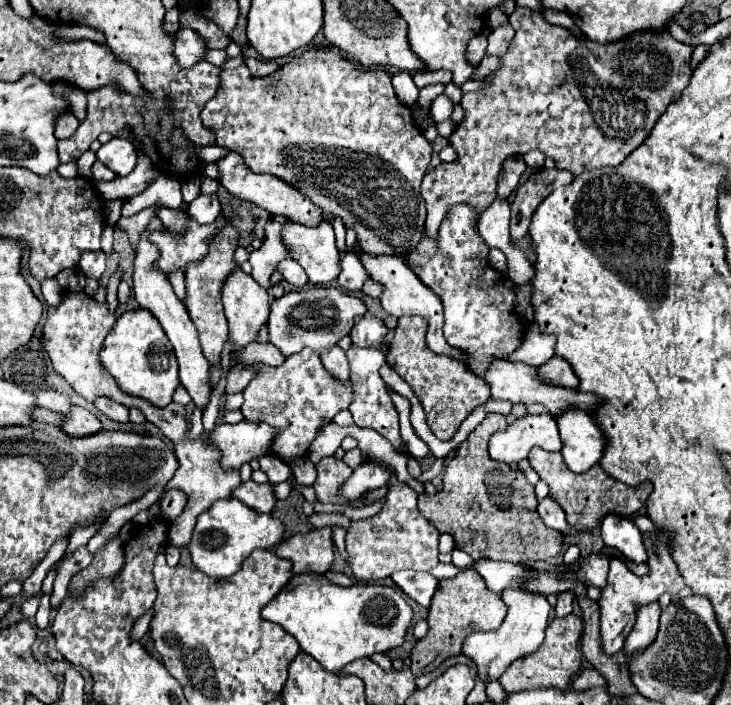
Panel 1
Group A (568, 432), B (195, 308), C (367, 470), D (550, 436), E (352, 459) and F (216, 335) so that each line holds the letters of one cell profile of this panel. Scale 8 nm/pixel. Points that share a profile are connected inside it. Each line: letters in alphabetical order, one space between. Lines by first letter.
A
B F
C
D
E

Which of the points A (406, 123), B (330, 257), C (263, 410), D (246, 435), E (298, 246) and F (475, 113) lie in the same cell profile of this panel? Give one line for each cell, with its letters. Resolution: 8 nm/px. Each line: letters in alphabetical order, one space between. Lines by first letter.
A
B E
C
D
F

